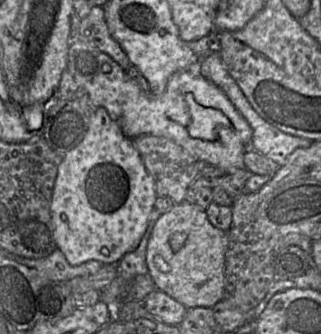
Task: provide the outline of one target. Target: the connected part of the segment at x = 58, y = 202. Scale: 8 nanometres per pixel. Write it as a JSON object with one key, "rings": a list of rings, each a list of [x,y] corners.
{"rings":[[[95,108],[84,138],[62,157],[58,166],[50,206],[57,248],[71,266],[90,260],[100,261],[103,265],[118,265],[124,254],[138,247],[157,196],[154,179],[145,168],[133,139],[123,133],[119,123],[110,118],[105,108]]]}

